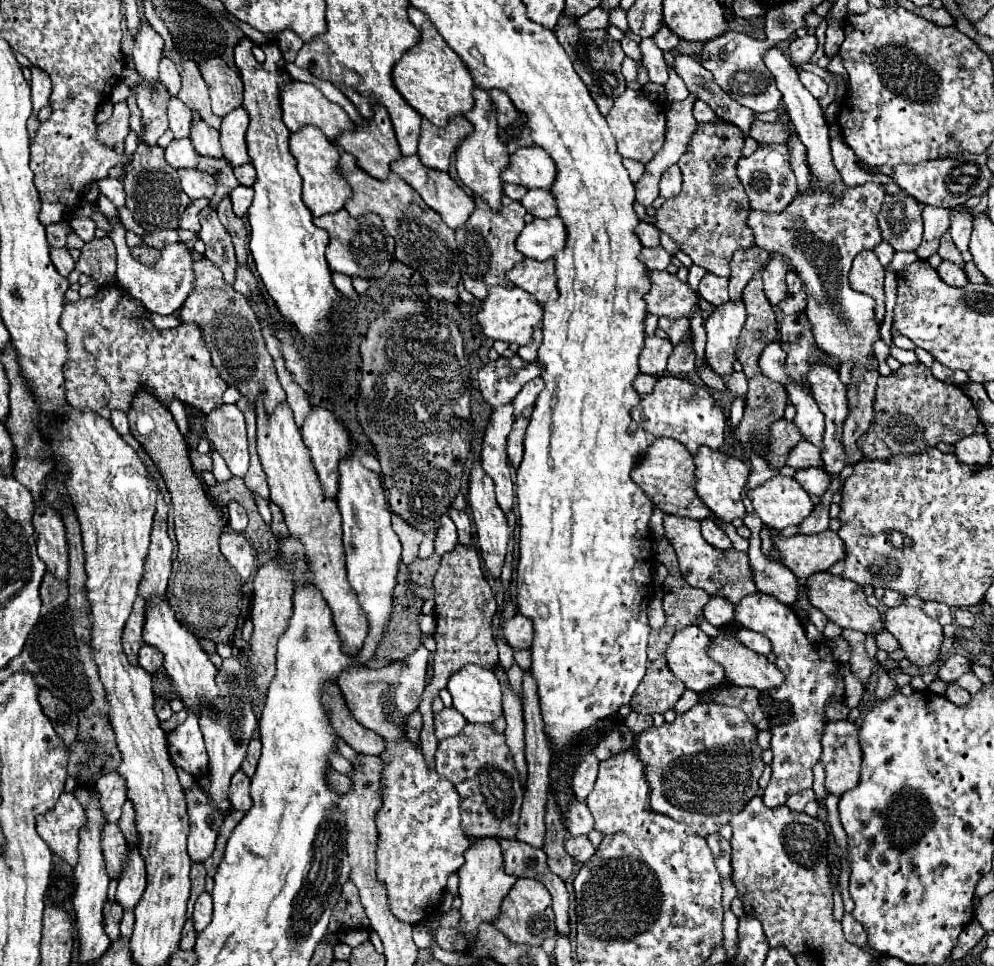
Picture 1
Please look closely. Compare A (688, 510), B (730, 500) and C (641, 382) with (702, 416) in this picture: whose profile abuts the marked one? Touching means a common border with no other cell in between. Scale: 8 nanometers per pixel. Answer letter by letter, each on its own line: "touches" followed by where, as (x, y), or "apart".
A: touches (676, 441)
B: touches (707, 446)
C: touches (653, 388)

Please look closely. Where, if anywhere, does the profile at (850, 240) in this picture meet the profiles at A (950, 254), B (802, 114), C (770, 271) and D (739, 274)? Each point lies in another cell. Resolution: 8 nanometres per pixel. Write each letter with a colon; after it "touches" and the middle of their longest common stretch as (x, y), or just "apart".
A: apart
B: touches (829, 191)
C: touches (783, 256)
D: touches (764, 248)

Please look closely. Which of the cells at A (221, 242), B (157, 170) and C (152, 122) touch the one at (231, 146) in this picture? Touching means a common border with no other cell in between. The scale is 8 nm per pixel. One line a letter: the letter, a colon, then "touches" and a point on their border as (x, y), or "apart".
A: apart
B: apart
C: apart

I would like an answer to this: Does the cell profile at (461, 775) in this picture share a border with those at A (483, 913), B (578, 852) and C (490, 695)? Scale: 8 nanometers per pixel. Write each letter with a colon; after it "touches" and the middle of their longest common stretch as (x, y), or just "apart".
A: touches (485, 837)
B: apart
C: touches (480, 722)

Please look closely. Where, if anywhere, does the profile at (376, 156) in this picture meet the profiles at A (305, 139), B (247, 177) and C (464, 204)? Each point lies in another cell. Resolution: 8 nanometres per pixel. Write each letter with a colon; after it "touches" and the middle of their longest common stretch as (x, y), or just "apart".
A: touches (336, 145)
B: apart
C: touches (393, 161)

